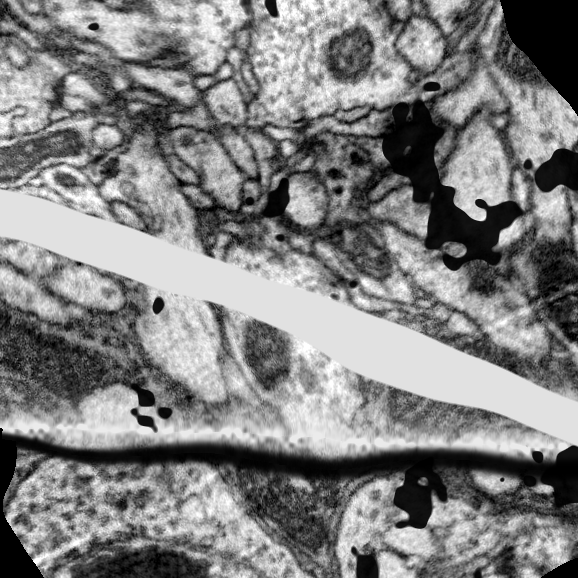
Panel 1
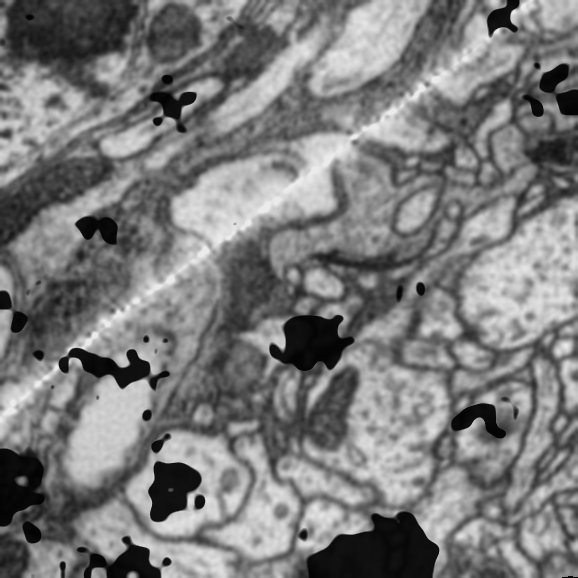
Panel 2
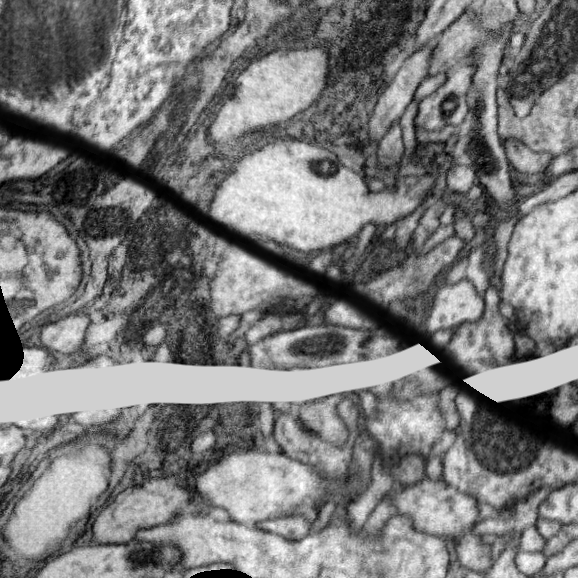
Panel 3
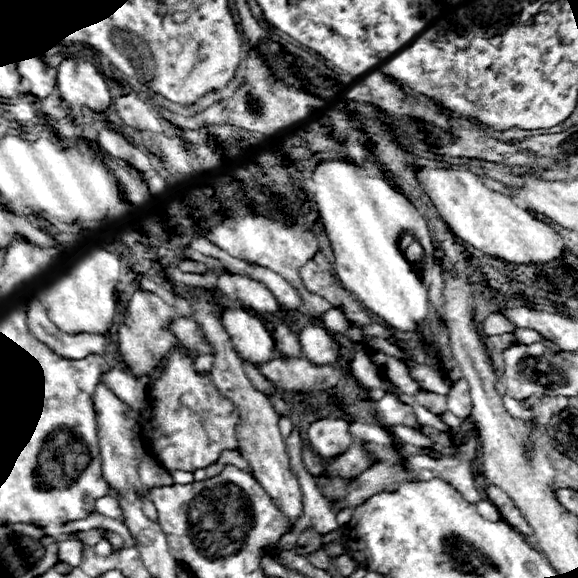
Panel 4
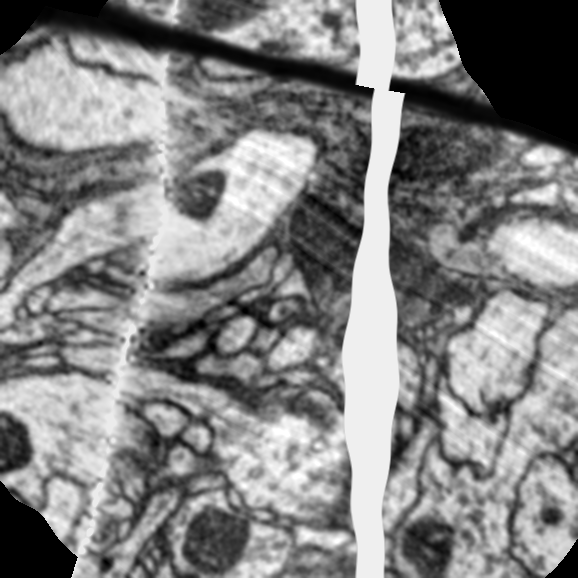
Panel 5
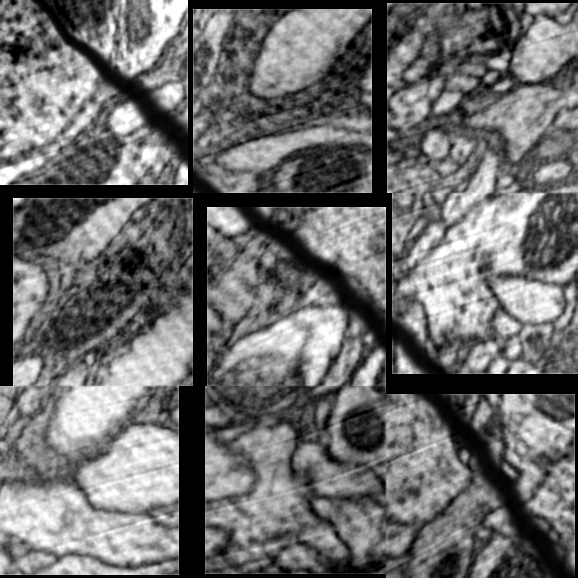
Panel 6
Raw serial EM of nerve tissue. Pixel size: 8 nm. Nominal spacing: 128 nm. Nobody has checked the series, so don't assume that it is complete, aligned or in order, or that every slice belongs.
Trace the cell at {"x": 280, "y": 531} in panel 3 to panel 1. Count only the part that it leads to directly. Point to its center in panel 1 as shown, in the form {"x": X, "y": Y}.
{"x": 522, "y": 184}

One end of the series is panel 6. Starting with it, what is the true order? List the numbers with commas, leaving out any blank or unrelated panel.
6, 2, 5, 4, 3, 1

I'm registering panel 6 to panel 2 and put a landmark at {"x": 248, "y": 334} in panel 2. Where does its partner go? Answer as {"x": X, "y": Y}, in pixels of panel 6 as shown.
{"x": 269, "y": 354}

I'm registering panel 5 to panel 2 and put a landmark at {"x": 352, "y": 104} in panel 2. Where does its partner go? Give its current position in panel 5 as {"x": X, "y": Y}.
{"x": 103, "y": 157}

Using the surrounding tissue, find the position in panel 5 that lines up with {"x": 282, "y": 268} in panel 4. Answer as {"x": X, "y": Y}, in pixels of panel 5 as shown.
{"x": 287, "y": 284}

